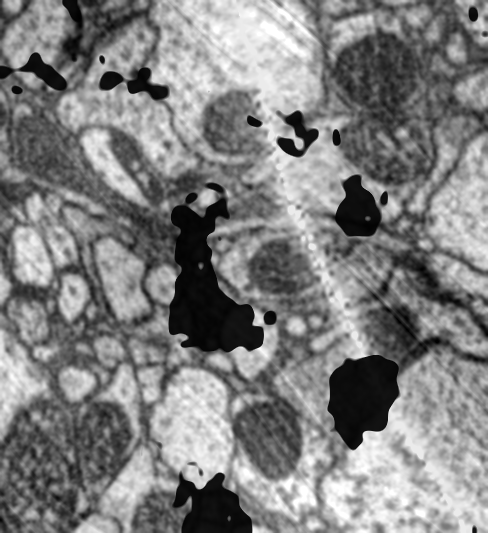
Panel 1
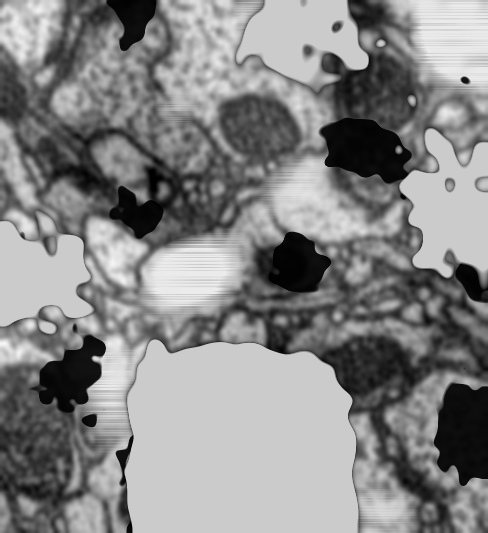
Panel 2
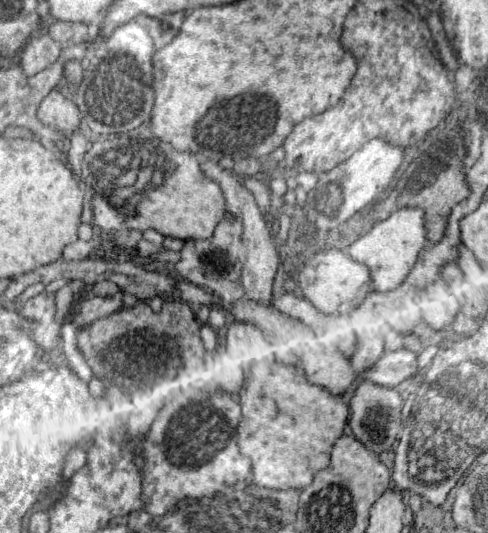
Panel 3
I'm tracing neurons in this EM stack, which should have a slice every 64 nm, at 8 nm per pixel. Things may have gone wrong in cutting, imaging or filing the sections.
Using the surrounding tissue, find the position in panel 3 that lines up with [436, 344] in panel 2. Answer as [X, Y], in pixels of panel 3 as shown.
[63, 341]

